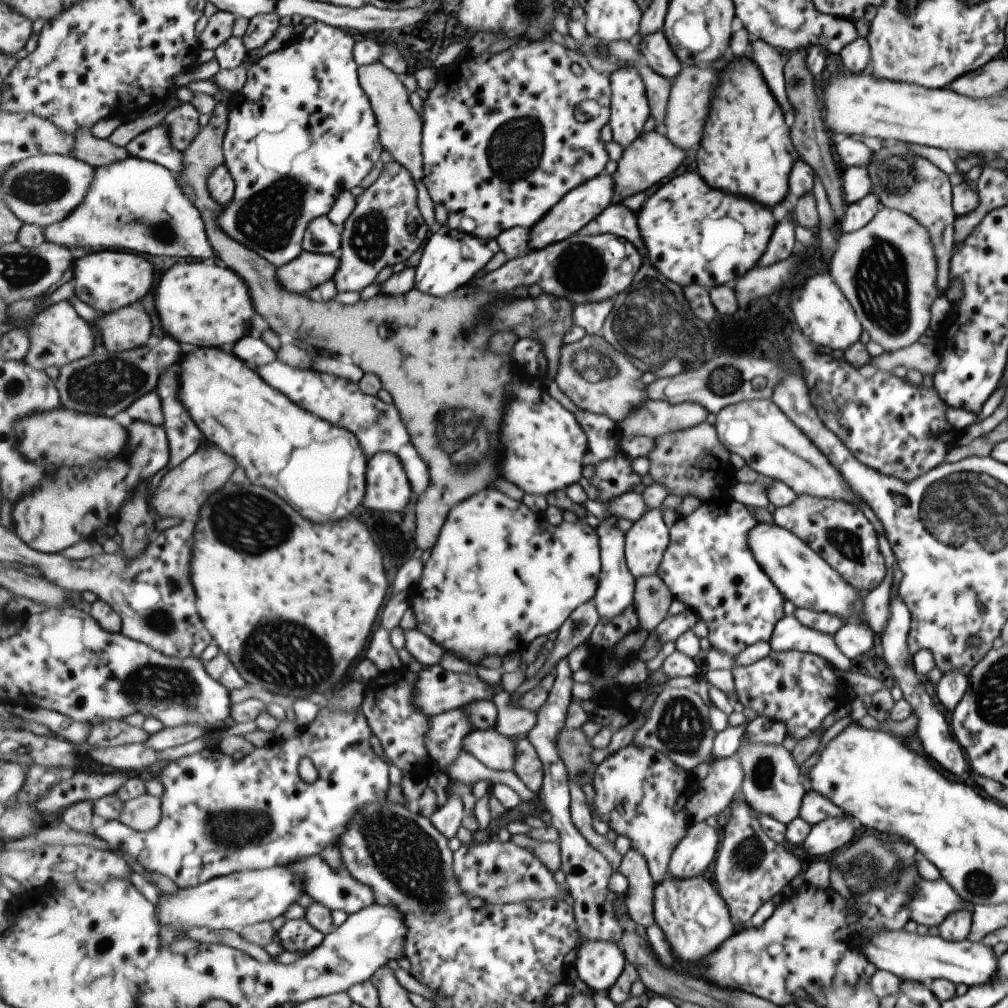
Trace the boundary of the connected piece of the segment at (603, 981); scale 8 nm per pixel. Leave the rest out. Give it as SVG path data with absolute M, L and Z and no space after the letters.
M583 939L573 968L590 988L609 994L622 979L627 958L621 944L617 942Z

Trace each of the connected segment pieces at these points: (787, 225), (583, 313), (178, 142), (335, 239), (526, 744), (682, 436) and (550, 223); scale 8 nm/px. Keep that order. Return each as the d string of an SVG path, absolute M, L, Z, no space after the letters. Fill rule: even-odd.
M784 216L778 223L774 225L773 238L771 238L771 248L767 248L767 256L763 256L756 266L767 267L786 260L791 254L791 248L795 244L793 216Z
M614 300L583 303L574 306L573 324L583 328L588 335L602 335L605 322L613 312Z
M183 103L171 110L170 115L169 138L181 152L186 152L202 132L199 126L199 110L191 103Z
M321 216L310 222L302 244L308 252L331 255L341 250L342 242L342 228L331 222L328 216Z
M521 738L515 742L517 756L515 756L515 768L513 772L533 792L539 795L543 788L545 777L544 766L541 758L528 738Z
M701 422L701 424L697 424L693 428L687 428L687 430L657 436L655 440L657 440L657 446L647 456L647 460L650 462L648 474L651 475L655 484L667 486L669 494L681 498L693 496L704 503L715 499L715 496L713 496L715 488L732 493L738 482L726 486L726 481L735 480L736 470L729 465L731 452L719 439L715 425ZM720 480L724 480L725 485L722 485Z
M613 175L597 176L597 178L589 180L587 183L581 184L574 191L571 191L565 199L556 206L549 215L542 219L542 222L535 224L535 227L530 230L529 246L533 250L543 250L550 247L551 244L562 242L582 231L591 220L598 219L603 212L607 211L613 205L615 199L616 178Z

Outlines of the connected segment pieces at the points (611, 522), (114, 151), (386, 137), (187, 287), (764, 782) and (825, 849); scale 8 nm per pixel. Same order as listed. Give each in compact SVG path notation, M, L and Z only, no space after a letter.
M609 518L607 522L600 522L598 534L602 546L602 577L599 580L599 589L593 599L601 622L609 624L622 615L627 608L634 604L634 595L637 580L629 566L626 558L626 536L621 528L617 528L619 518Z
M79 128L75 142L75 150L69 156L101 168L119 160L126 160L129 155L126 147L112 144L109 139L99 139L89 128Z
M373 62L364 65L359 71L363 91L370 97L375 115L378 117L380 140L385 151L390 152L394 162L399 162L411 170L415 180L424 181L426 172L423 159L422 131L425 128L425 118L417 114L409 100L409 90L403 86L397 73L387 68L383 62Z
M215 262L175 264L159 282L155 302L163 328L179 342L219 348L241 340L253 326L253 300L232 268Z
M745 734L734 757L743 764L745 781L743 782L742 794L755 812L767 814L785 826L791 820L798 818L800 802L805 790L803 784L799 782L799 770L791 752L785 750L781 743L775 746L775 744L751 742L751 736Z
M848 815L829 818L810 826L801 847L808 856L823 856L849 844L854 837L851 824L855 822Z

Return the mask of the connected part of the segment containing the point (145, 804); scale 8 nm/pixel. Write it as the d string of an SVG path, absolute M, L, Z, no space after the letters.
M146 793L125 802L123 814L119 816L118 821L133 830L147 832L157 828L162 817L162 800Z

